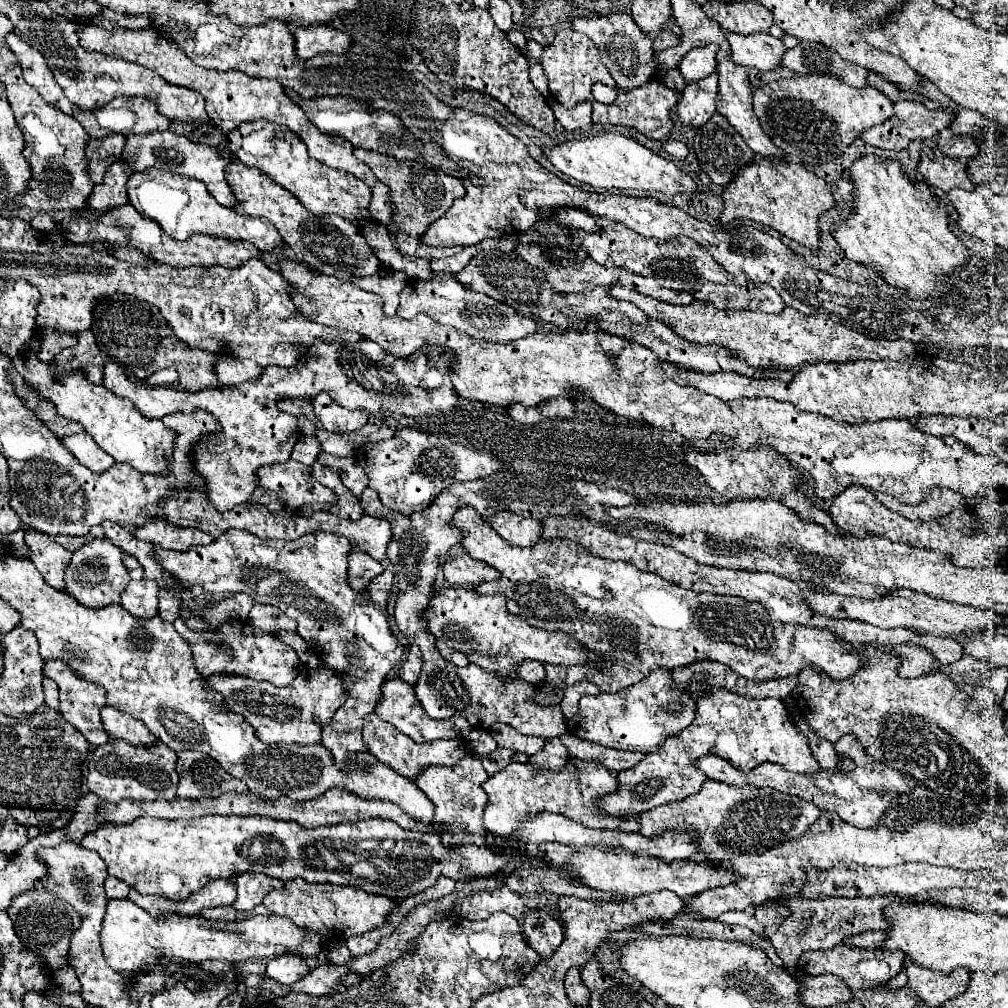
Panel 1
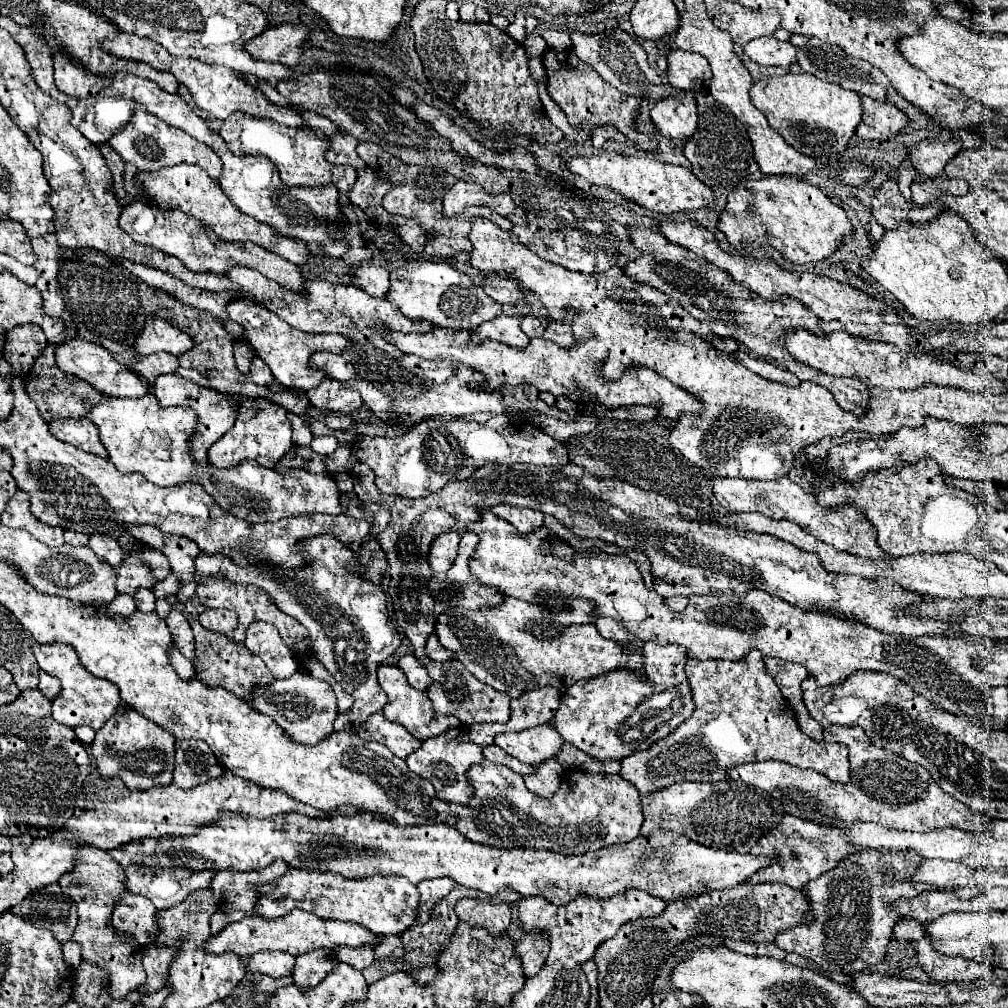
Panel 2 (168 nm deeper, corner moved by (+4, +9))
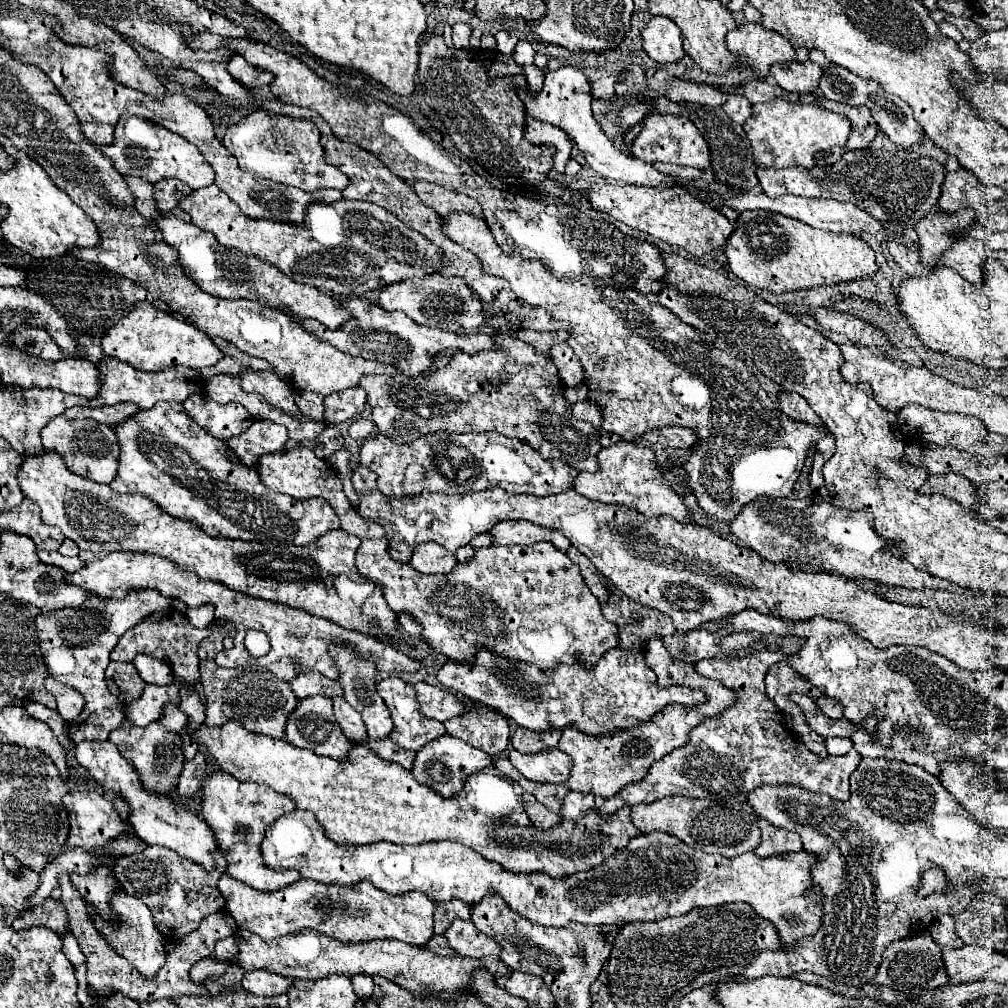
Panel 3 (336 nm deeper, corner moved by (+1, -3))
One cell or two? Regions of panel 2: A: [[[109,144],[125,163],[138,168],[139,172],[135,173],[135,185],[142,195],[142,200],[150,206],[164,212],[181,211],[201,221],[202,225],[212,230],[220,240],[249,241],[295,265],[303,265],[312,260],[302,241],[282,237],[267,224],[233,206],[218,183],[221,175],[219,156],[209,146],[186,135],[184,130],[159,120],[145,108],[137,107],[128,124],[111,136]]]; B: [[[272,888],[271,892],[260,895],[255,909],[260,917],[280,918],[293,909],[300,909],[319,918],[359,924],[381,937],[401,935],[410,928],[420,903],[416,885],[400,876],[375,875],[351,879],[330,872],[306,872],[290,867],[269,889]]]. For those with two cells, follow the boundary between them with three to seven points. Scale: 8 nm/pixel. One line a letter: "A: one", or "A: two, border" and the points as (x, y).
A: two, border (139, 172), (141, 170), (155, 170), (160, 167), (186, 162), (198, 165), (217, 182)
B: one

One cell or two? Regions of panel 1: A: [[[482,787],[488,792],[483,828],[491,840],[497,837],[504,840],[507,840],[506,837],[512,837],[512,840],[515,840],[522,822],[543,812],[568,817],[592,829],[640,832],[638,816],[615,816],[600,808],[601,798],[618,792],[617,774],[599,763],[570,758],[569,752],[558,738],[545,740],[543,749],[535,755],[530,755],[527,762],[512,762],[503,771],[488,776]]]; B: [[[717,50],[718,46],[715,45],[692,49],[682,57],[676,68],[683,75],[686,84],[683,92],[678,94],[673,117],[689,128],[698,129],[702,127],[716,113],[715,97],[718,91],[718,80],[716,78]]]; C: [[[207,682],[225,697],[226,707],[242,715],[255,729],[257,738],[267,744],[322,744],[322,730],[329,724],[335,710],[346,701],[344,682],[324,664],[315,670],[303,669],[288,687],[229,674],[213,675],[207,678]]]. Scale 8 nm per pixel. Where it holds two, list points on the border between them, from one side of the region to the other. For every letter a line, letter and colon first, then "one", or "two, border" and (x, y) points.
A: two, border (569, 757), (563, 767), (556, 771), (536, 769), (528, 762), (525, 762)
B: two, border (715, 72), (711, 72), (693, 82), (686, 83)
C: one

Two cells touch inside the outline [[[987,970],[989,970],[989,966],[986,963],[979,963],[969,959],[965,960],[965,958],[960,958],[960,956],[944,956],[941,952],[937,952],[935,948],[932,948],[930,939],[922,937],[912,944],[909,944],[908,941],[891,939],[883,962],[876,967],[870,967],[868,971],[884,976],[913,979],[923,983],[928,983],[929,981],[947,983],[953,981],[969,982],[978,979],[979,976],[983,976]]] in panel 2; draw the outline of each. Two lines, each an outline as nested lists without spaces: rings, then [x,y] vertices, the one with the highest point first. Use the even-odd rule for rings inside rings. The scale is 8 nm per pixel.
[[[920,938],[914,947],[914,957],[919,969],[927,973],[931,981],[947,983],[953,981],[969,982],[983,976],[989,966],[960,956],[944,956],[932,948],[930,939]]]
[[[891,939],[883,962],[876,967],[870,967],[868,971],[923,983],[931,981],[927,973],[923,969],[919,969],[919,965],[916,964],[913,945],[908,941],[898,941],[897,939]]]

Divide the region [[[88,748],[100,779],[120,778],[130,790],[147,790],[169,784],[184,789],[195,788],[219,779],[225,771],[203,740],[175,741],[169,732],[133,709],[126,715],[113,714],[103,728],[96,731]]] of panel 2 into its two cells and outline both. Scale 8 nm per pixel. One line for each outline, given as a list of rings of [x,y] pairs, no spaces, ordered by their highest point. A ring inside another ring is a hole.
[[[131,709],[126,715],[113,714],[103,728],[96,731],[88,748],[100,779],[120,778],[130,790],[147,790],[172,784],[175,744],[169,732]]]
[[[203,740],[176,741],[172,784],[179,788],[195,788],[224,776],[215,753]]]

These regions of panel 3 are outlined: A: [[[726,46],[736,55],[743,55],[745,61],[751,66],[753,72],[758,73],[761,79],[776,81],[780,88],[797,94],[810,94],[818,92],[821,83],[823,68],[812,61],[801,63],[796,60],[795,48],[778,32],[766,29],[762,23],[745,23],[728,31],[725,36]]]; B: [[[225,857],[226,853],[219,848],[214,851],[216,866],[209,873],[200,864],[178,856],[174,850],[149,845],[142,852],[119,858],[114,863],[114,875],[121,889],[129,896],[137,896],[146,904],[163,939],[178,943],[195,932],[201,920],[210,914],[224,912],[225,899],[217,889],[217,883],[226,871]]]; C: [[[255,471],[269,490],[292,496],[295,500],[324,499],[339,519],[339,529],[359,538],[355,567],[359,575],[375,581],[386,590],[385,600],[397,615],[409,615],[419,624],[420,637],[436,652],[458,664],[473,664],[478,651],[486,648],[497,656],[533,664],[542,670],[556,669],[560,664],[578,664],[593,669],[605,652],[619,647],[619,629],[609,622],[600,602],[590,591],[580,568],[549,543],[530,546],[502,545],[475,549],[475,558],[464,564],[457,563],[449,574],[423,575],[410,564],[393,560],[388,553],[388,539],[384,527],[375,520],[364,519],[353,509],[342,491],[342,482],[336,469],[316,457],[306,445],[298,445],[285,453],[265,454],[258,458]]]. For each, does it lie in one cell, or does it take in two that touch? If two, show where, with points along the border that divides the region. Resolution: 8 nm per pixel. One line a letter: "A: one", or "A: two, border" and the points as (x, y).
A: two, border (797, 61), (787, 64), (776, 63), (770, 69), (770, 77)
B: one
C: one

